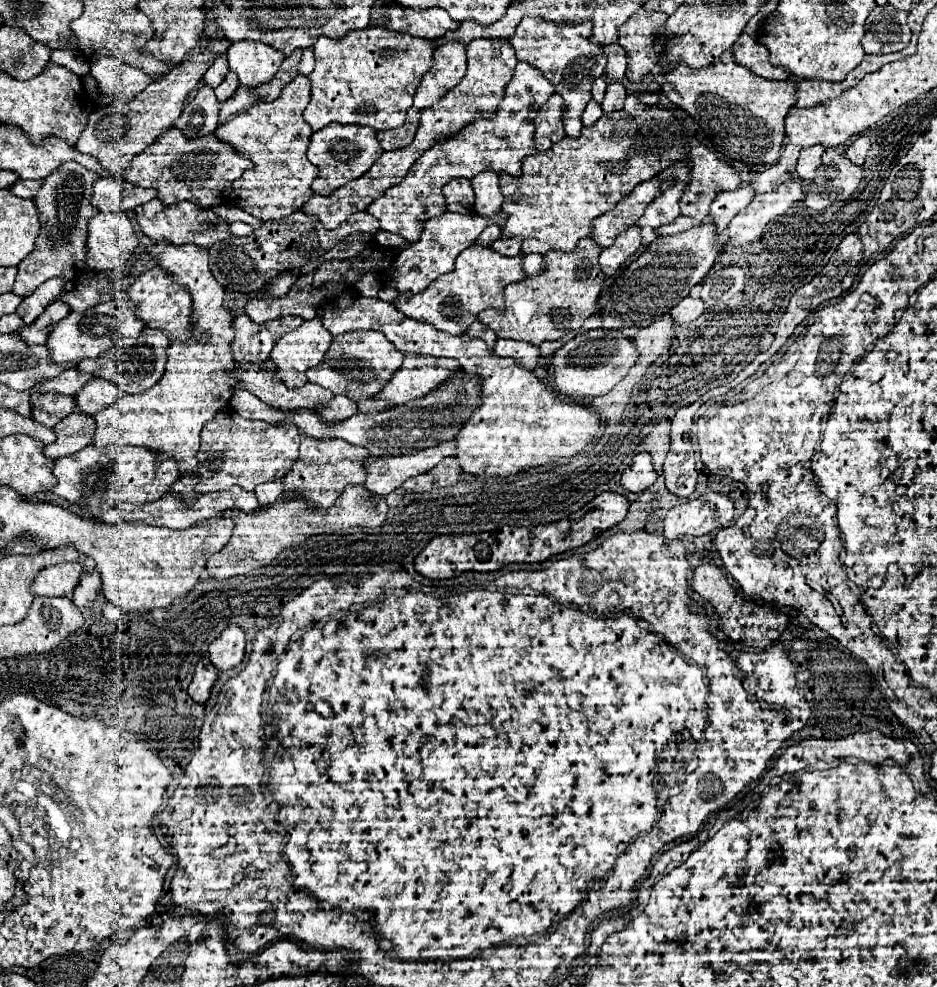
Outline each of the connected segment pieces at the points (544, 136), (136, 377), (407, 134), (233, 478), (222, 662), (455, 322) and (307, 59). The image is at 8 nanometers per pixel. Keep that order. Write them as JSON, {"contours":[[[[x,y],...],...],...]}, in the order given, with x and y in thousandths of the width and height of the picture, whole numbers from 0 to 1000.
{"contours":[[[[590,95],[575,109],[575,116],[571,120],[571,148],[575,154],[582,154],[601,140],[601,99],[597,95]]],[[[155,332],[153,338],[159,340],[159,347],[155,347],[155,349],[144,347],[144,351],[140,351],[140,353],[121,351],[110,361],[106,361],[106,363],[89,365],[82,373],[86,377],[99,379],[101,383],[112,383],[112,385],[123,387],[131,399],[150,399],[150,397],[157,397],[157,393],[168,389],[172,385],[174,377],[176,377],[174,373],[176,373],[176,367],[178,367],[180,344],[178,344],[178,340],[174,336],[163,334],[163,332]]],[[[439,109],[434,113],[434,124],[422,132],[409,132],[409,134],[402,134],[402,142],[407,146],[409,152],[426,152],[426,150],[432,150],[441,144],[443,140],[443,134],[445,134],[445,128],[447,128],[447,109]]],[[[234,417],[215,436],[215,456],[210,460],[215,484],[208,496],[212,501],[244,496],[247,492],[272,496],[272,492],[281,488],[302,484],[306,474],[319,466],[317,435],[314,430],[288,431],[277,426],[260,425],[249,417]]],[[[242,634],[232,648],[221,657],[223,669],[234,679],[247,679],[257,673],[261,665],[261,640],[255,634]]],[[[505,247],[488,259],[483,276],[469,280],[464,286],[460,286],[458,292],[447,298],[426,298],[419,308],[439,324],[456,326],[477,338],[494,338],[509,324],[511,316],[520,312],[539,316],[539,290],[562,284],[562,278],[556,270],[556,261],[558,255],[552,259],[535,259],[524,249]]],[[[328,49],[328,51],[323,53],[323,61],[321,61],[319,73],[321,73],[321,75],[326,75],[326,77],[330,77],[330,75],[334,73],[334,69],[336,69],[336,61],[334,61],[334,51],[332,51],[332,49]]]]}

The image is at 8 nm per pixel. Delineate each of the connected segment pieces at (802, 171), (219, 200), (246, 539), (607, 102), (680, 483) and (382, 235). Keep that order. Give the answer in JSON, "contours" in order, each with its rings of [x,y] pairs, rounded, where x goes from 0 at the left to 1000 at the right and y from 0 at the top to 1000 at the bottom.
{"contours":[[[[863,148],[857,150],[851,162],[851,176],[857,182],[868,182],[870,180],[870,172],[876,168],[876,158],[878,158],[880,150],[878,148]]],[[[178,132],[168,140],[161,150],[144,158],[140,168],[133,172],[133,182],[153,188],[165,190],[168,201],[176,207],[189,207],[193,203],[227,211],[229,207],[240,207],[247,197],[247,186],[257,178],[259,172],[266,172],[268,162],[255,158],[249,150],[234,144],[227,136],[215,142],[200,142],[193,132]]],[[[372,492],[360,505],[360,511],[353,513],[351,517],[330,517],[326,509],[313,507],[313,509],[293,509],[285,517],[272,517],[270,521],[247,517],[247,519],[236,519],[234,523],[238,525],[240,521],[249,527],[253,523],[253,529],[244,551],[221,567],[221,578],[225,586],[232,588],[244,584],[270,582],[272,575],[287,573],[291,569],[291,561],[298,563],[298,559],[302,559],[304,555],[321,551],[336,541],[366,541],[375,533],[390,533],[390,535],[407,533],[411,529],[413,511],[409,503],[402,503],[387,492]]],[[[650,83],[648,95],[646,95],[646,101],[644,101],[641,107],[644,107],[644,113],[646,113],[646,116],[652,116],[652,113],[665,109],[665,107],[656,107],[656,83]]],[[[723,442],[723,446],[718,448],[718,454],[708,470],[708,482],[712,496],[725,505],[735,505],[737,498],[742,496],[744,490],[742,460],[733,444],[725,446]]],[[[404,233],[404,235],[400,237],[400,243],[402,243],[407,249],[411,249],[411,251],[424,251],[424,249],[434,247],[428,239],[422,239],[422,237],[417,237],[417,235],[409,235],[409,233]]]]}

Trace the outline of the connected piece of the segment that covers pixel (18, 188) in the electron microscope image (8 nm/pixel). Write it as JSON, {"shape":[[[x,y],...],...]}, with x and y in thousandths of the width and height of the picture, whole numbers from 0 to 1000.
{"shape":[[[20,182],[14,190],[10,190],[16,199],[22,201],[37,201],[42,190],[46,188],[46,182]]]}

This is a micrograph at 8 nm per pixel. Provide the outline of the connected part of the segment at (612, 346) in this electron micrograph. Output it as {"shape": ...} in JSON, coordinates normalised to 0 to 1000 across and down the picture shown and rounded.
{"shape":[[[631,334],[620,336],[612,344],[603,347],[594,359],[588,363],[590,371],[586,371],[594,385],[594,397],[609,403],[635,403],[648,399],[656,389],[661,389],[673,371],[680,367],[680,353],[673,342],[667,342],[663,334]]]}

